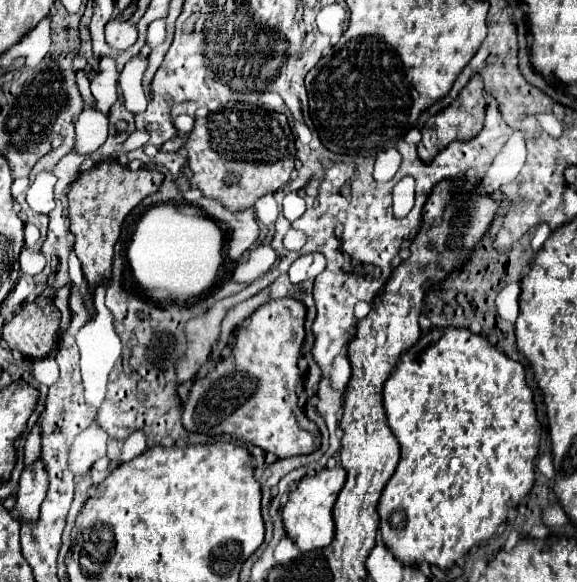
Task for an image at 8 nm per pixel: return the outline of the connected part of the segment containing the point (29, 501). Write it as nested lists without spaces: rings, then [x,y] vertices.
[[[38,460],[32,468],[26,468],[22,472],[20,484],[18,484],[18,500],[16,500],[16,516],[26,522],[26,524],[34,524],[38,522],[40,516],[40,504],[46,496],[46,486],[48,486],[48,478],[44,472],[42,462]]]

